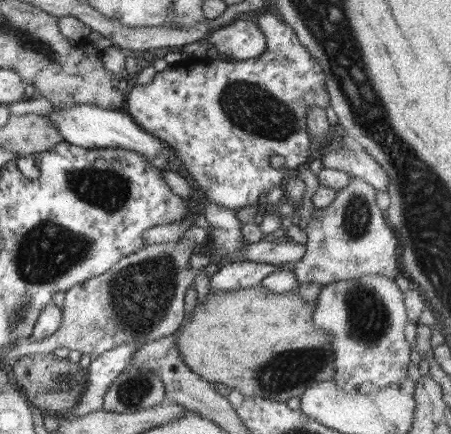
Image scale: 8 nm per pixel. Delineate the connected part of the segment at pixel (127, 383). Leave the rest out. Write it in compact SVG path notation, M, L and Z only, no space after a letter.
M129 365L104 395L105 412L134 413L164 403L166 390L154 372L142 365Z

